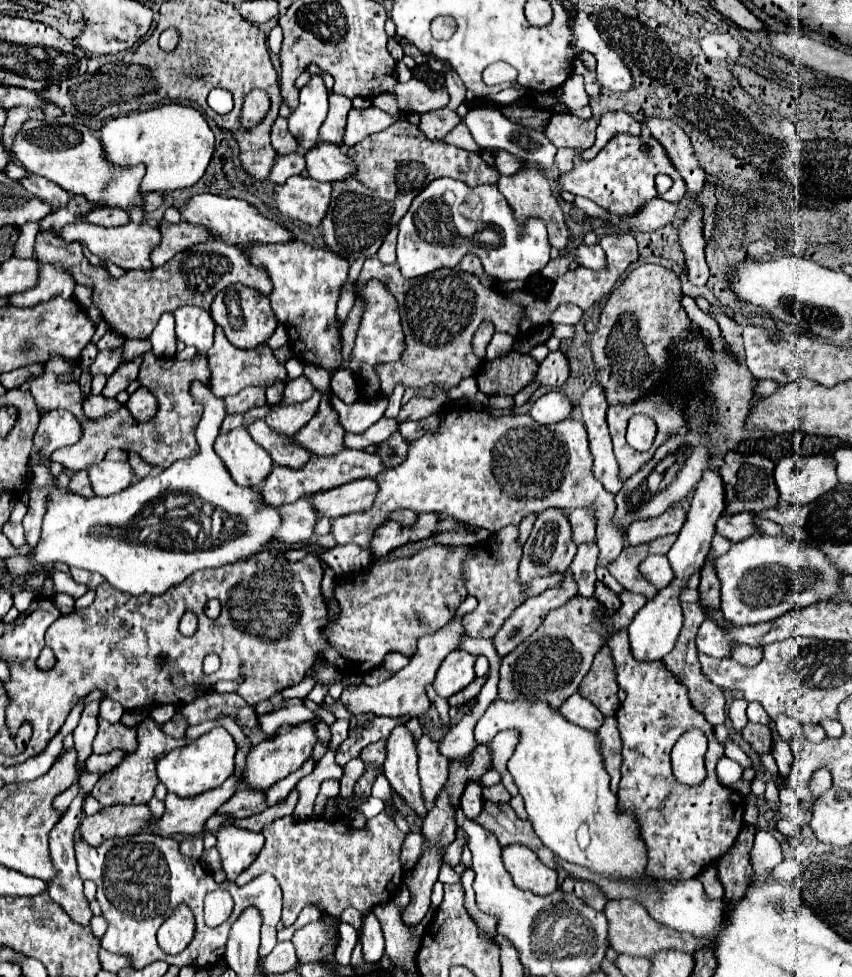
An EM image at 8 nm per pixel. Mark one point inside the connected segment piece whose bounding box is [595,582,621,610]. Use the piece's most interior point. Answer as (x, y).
(602, 593)

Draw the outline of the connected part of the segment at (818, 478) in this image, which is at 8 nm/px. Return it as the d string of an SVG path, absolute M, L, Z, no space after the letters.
M785 456L775 466L775 484L779 498L793 506L803 506L835 488L835 460L833 456Z

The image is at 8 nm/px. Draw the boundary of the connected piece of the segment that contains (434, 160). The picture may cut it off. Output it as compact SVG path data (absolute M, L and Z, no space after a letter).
M405 118L351 146L347 156L355 164L355 174L347 180L331 182L333 194L321 226L327 248L347 256L351 262L365 254L373 256L379 250L385 234L403 218L403 212L407 212L411 200L423 190L423 182L427 186L435 178L449 176L463 180L465 184L479 186L495 184L499 178L499 172L493 166L489 168L479 154L475 156L473 168L473 152L443 140L431 142L415 124Z

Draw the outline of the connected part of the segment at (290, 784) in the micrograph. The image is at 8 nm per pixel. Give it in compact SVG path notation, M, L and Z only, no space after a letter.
M307 762L307 764L303 764L303 768L299 768L299 770L297 770L295 774L291 774L289 778L281 780L279 784L273 784L273 786L267 790L269 806L273 806L273 804L277 804L277 800L285 798L285 796L295 788L295 784L297 784L303 776L307 776L307 774L313 770L313 766L315 766L315 762Z

